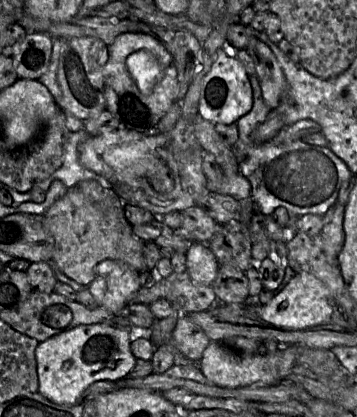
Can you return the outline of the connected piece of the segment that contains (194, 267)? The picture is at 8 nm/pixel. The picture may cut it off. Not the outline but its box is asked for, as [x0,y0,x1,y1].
[186,243,220,286]

